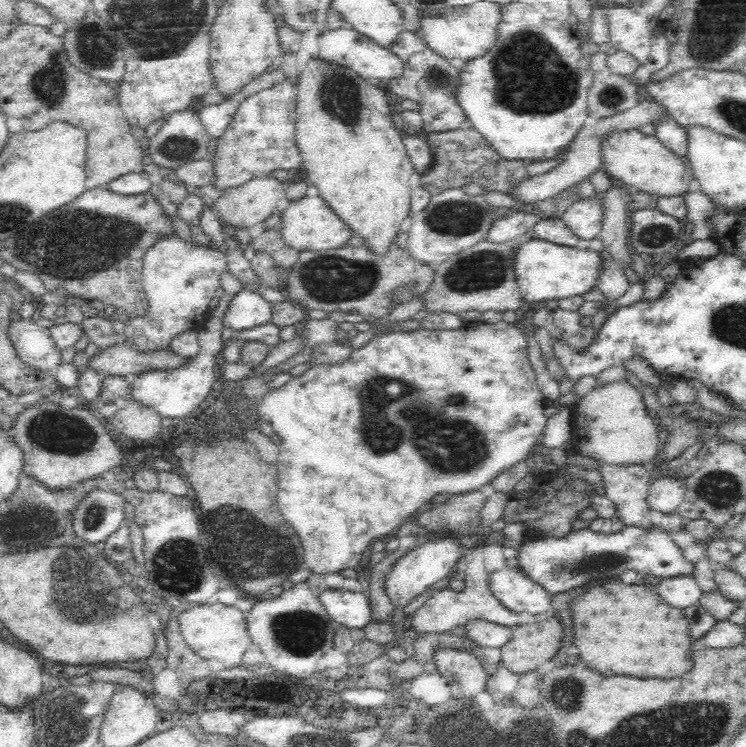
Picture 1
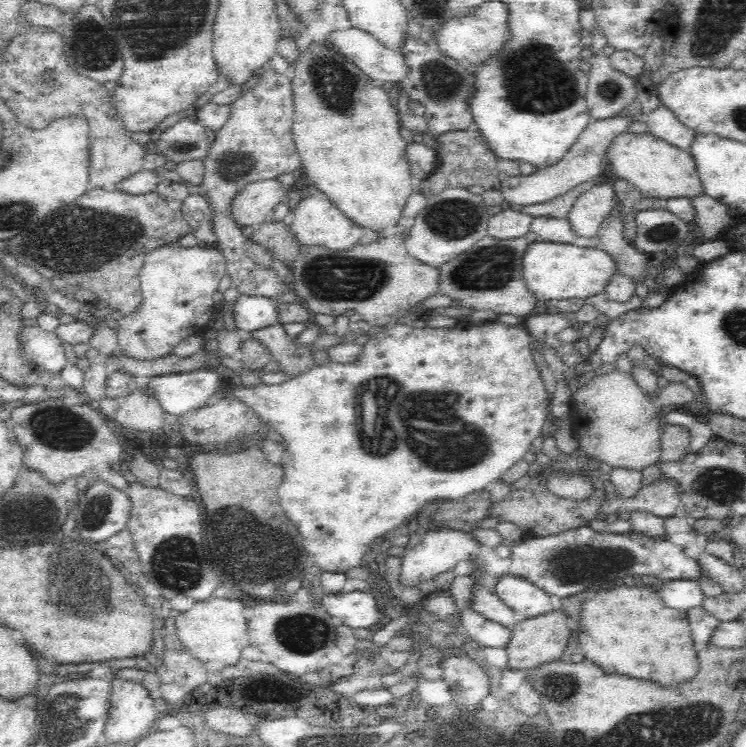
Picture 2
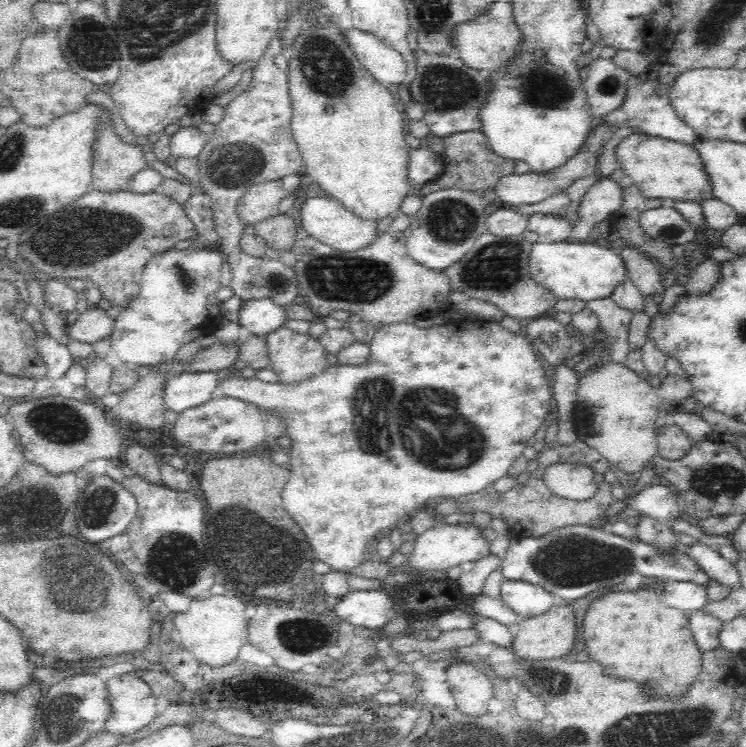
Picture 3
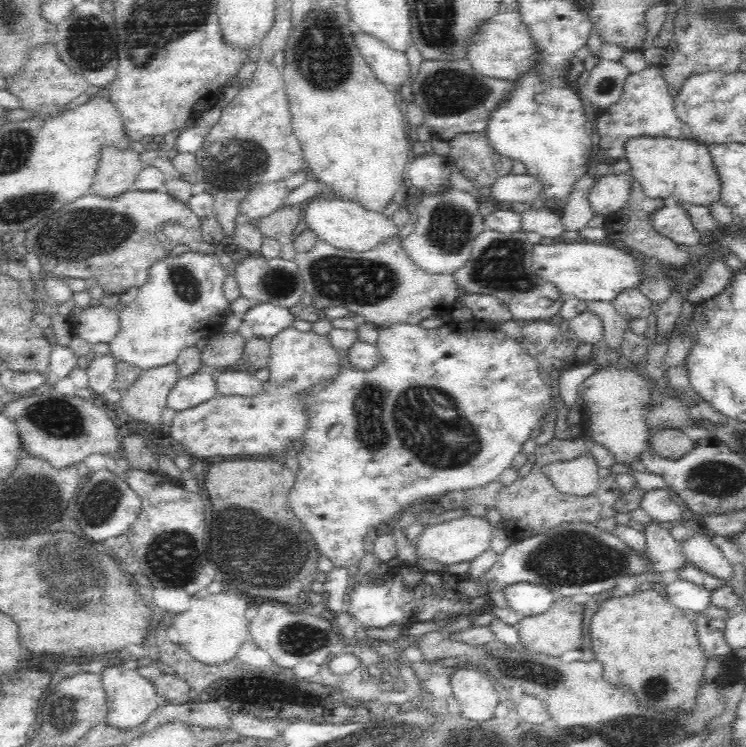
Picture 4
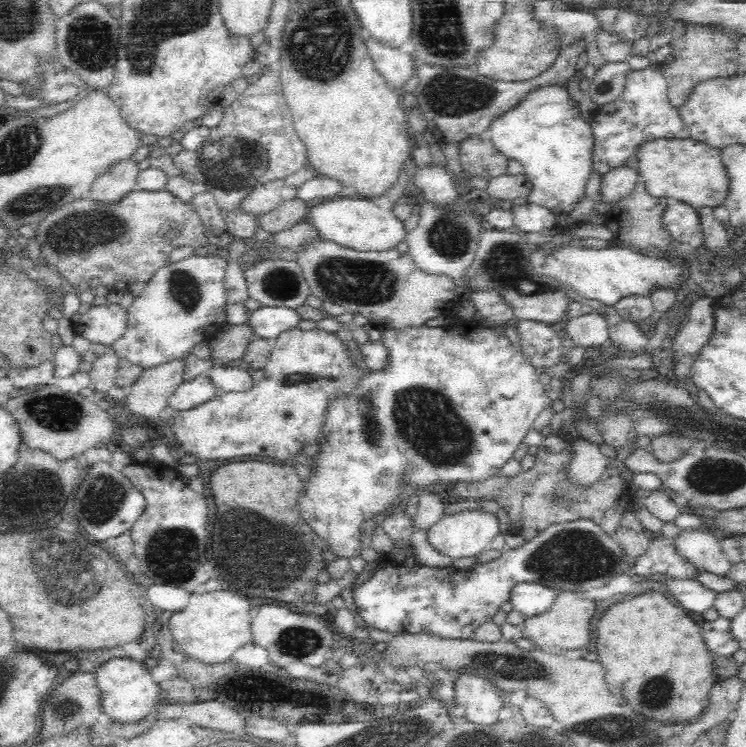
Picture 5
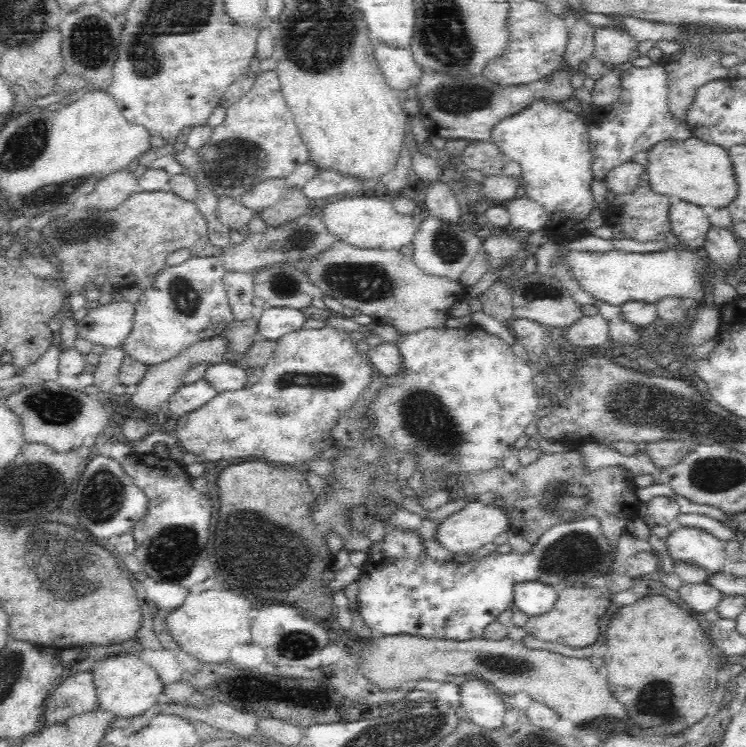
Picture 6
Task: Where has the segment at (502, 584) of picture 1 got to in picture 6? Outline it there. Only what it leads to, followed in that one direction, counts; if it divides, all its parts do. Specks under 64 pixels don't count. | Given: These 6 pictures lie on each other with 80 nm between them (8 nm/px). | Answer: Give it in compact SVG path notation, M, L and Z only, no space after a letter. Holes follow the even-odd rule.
M540 581L519 582L514 588L514 606L528 616L546 614L557 598L553 585Z

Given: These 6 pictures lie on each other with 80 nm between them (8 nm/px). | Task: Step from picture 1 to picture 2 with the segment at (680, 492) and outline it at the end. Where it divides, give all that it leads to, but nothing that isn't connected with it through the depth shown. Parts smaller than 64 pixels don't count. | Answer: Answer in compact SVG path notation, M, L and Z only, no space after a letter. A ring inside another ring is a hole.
M659 478L644 484L631 497L610 496L602 502L602 511L608 514L621 512L646 512L663 518L672 518L680 513L681 500L676 485L669 480Z

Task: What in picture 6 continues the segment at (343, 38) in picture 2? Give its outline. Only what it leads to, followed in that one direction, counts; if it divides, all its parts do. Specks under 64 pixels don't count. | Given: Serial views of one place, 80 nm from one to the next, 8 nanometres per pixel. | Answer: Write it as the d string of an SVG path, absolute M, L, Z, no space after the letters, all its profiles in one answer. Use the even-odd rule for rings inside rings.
M376 45L375 56L390 88L412 90L420 84L424 70L416 63L410 49Z

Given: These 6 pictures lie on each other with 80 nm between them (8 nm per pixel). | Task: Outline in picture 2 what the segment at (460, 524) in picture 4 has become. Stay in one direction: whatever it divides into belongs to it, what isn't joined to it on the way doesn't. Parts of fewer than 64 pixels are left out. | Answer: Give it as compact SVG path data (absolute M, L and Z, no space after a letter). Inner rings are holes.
M443 524L443 528L426 532L423 537L420 537L419 542L412 549L407 550L403 554L398 582L405 586L418 586L424 580L433 579L439 573L454 569L454 566L460 560L477 562L482 545L467 529L450 530L450 528Z

